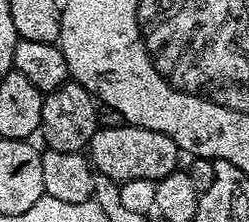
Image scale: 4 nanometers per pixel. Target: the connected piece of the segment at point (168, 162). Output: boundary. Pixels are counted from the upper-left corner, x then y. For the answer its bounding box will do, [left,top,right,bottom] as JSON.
[87,127,178,182]

